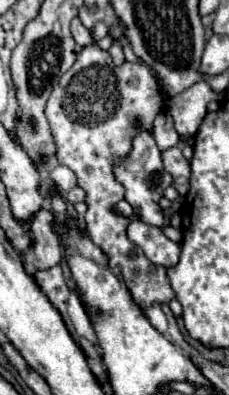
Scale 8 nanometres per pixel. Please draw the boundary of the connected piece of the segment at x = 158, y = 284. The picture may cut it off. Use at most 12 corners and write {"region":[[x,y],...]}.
{"region":[[84,46],[46,118],[58,162],[86,192],[84,234],[132,300],[170,302],[112,208],[132,136],[164,110],[144,64]]}

